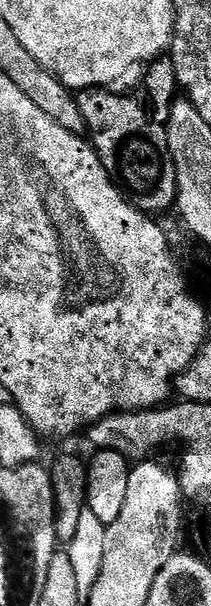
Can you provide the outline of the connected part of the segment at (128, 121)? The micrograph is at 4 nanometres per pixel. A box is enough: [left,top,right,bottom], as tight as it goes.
[78,55,178,215]

